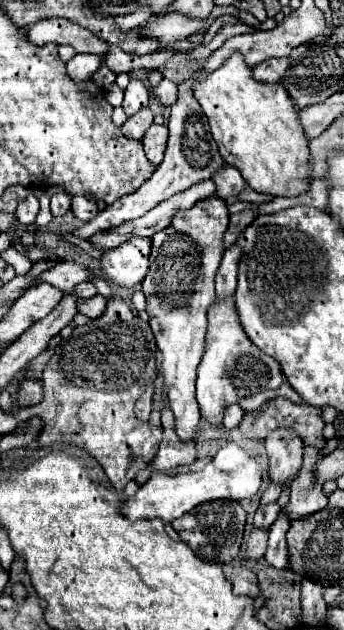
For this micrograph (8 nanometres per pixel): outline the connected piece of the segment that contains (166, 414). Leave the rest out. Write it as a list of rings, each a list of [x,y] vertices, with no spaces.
[[[163,409],[161,413],[161,423],[163,423],[163,439],[157,451],[157,457],[153,459],[153,463],[141,471],[135,481],[141,485],[149,479],[149,475],[153,471],[171,471],[175,467],[181,465],[191,465],[197,459],[197,449],[195,449],[195,441],[183,441],[177,437],[175,433],[175,421],[173,421],[173,413],[171,409]]]

